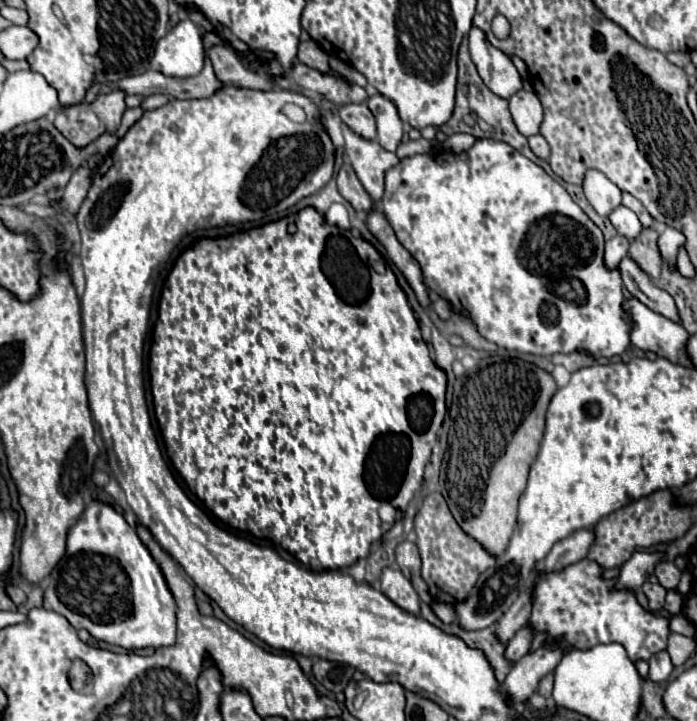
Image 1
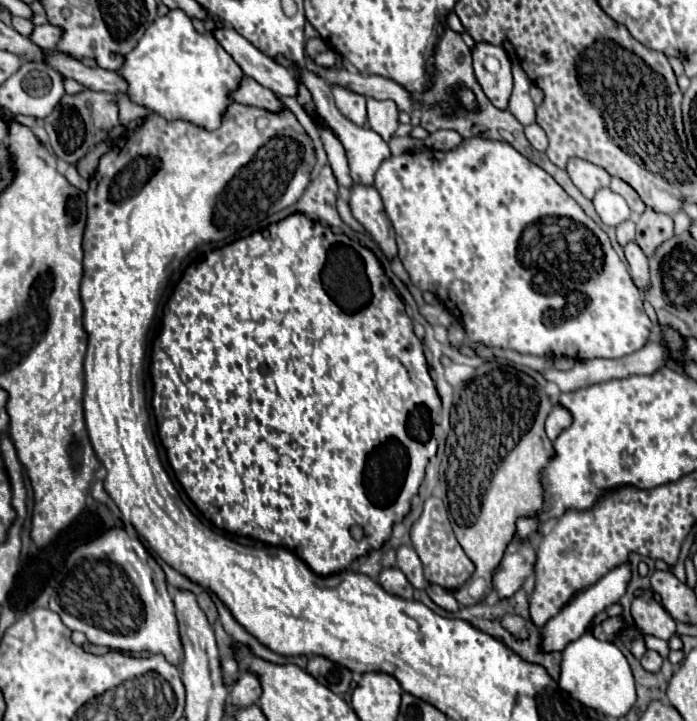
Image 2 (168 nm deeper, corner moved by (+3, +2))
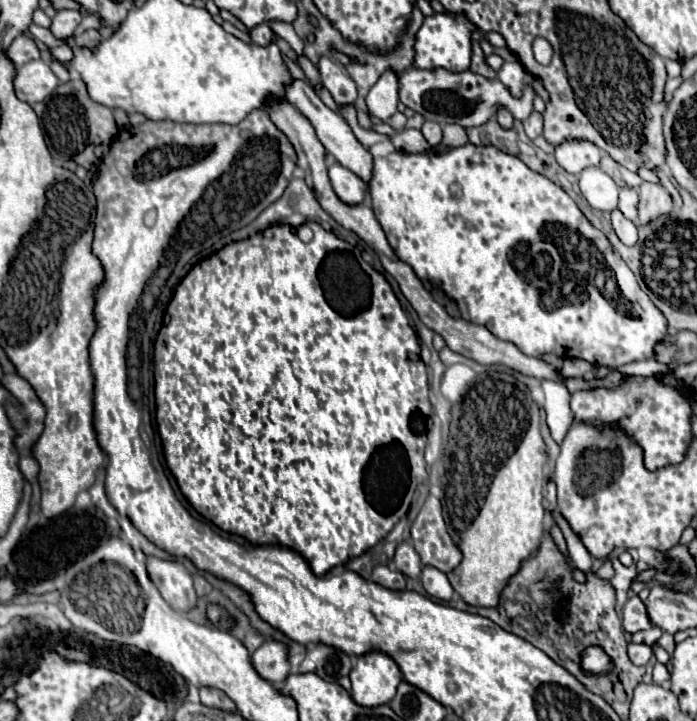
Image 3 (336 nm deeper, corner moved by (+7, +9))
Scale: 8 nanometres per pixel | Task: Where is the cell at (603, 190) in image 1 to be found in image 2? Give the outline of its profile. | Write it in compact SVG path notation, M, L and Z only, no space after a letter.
M580 157L568 159L566 173L570 175L572 183L582 191L582 195L588 197L588 199L592 199L592 195L600 187L608 187L610 185L610 175L602 167L590 163L590 161L584 161Z

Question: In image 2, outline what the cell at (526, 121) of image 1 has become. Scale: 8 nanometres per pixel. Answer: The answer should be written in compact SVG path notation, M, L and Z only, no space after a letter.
M518 63L512 65L512 77L514 77L514 91L510 97L510 105L508 111L522 123L534 123L536 121L536 105L528 93L530 89L530 79L528 75L522 71L522 67Z

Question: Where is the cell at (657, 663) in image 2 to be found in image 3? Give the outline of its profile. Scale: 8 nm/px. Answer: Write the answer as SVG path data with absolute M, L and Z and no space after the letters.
M630 642L630 644L628 644L628 656L630 656L630 660L632 660L636 666L642 666L642 664L646 664L646 662L650 660L652 648L646 646L646 644L634 644L634 642Z

